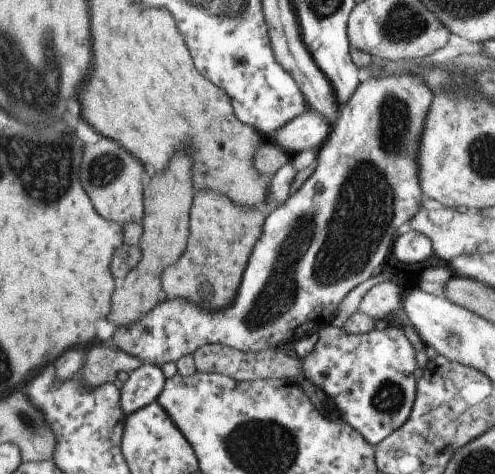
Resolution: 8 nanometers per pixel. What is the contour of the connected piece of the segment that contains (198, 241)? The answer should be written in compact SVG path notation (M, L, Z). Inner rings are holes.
M195 192L189 212L189 235L182 256L161 272L166 299L188 299L200 308L214 312L231 305L236 296L250 253L266 217L262 206L237 205L218 192Z

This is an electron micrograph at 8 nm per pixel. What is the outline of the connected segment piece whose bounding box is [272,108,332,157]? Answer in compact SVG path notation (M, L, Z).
M309 108L304 114L279 128L272 140L292 157L306 150L320 150L331 130L325 117Z

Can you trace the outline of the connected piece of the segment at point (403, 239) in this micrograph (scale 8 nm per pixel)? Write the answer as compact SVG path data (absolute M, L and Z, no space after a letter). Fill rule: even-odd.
M406 227L395 238L391 253L400 262L414 264L428 260L433 252L433 244L428 236Z

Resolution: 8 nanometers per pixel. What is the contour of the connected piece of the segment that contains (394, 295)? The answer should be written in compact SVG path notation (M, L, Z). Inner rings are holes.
M387 280L375 284L363 296L358 311L371 316L376 321L396 313L396 310L402 307L403 292L404 290L394 281Z

